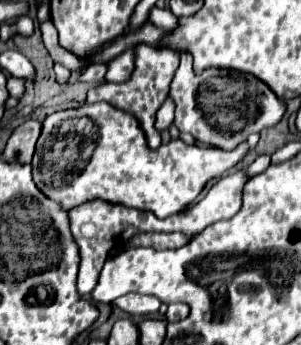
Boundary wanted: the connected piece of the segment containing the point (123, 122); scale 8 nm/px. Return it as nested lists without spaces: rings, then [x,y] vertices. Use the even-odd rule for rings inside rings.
[[[98,102],[98,104],[84,104],[72,110],[54,112],[42,122],[42,132],[32,160],[32,178],[34,184],[48,198],[60,202],[64,210],[72,210],[84,202],[104,200],[110,204],[122,204],[128,208],[146,210],[156,214],[158,218],[166,218],[170,214],[180,212],[184,206],[192,204],[212,178],[224,176],[246,156],[248,150],[250,150],[248,142],[242,142],[234,150],[224,152],[212,146],[188,146],[182,140],[170,140],[168,144],[162,144],[162,148],[152,150],[134,114],[112,108],[106,102]]]

